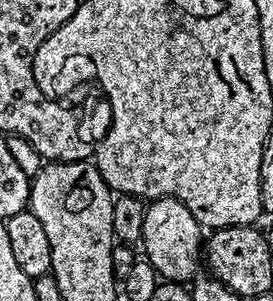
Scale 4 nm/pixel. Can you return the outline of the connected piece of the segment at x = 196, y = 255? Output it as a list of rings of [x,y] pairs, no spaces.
[[[163,196],[160,200],[153,200],[146,207],[146,222],[142,222],[142,252],[143,255],[152,263],[154,270],[160,277],[168,282],[188,282],[188,279],[202,268],[202,236],[200,240],[202,226],[186,210],[186,206],[180,200],[172,196]]]

